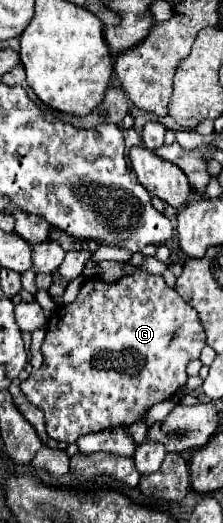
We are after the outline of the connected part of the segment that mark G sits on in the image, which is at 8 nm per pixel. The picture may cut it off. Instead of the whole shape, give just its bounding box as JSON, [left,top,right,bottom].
[22,270,204,444]

